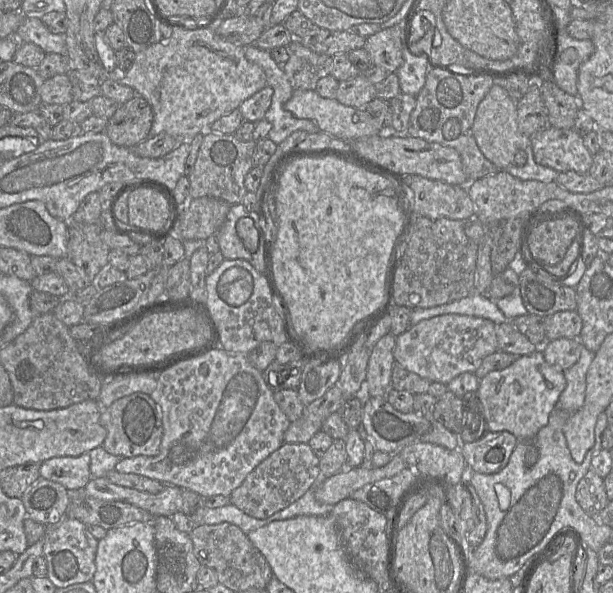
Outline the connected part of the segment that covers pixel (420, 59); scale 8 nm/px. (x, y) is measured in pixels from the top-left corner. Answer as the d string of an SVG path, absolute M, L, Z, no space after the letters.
M402 30L403 35L403 63L395 71L399 79L400 91L414 97L425 85L426 75L431 66L427 55L414 55L407 47L408 34Z

